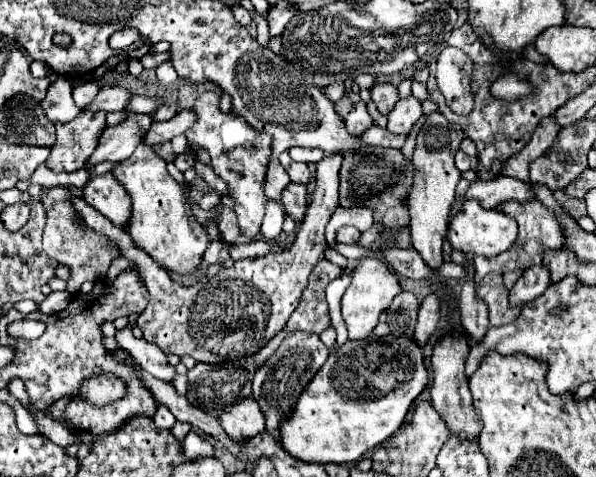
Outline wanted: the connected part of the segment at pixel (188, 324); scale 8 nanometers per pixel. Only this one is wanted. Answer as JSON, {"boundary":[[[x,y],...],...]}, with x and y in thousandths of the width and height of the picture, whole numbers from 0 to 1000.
{"boundary":[[[567,321],[547,325],[534,338],[527,358],[527,400],[490,518],[473,530],[450,530],[443,539],[396,547],[386,564],[372,564],[352,589],[326,597],[295,593],[279,564],[252,543],[252,535],[232,526],[232,518],[218,509],[218,493],[211,493],[211,484],[191,476],[178,455],[158,442],[158,434],[141,426],[138,413],[124,413],[124,434],[144,459],[141,468],[148,476],[198,509],[205,539],[232,551],[252,614],[252,635],[232,665],[232,686],[242,694],[242,711],[262,719],[279,744],[319,744],[339,761],[376,761],[433,740],[466,694],[480,686],[480,673],[500,644],[507,610],[517,597],[517,577],[537,539],[544,539],[550,518],[544,480],[567,434],[570,342],[574,325]]]}

